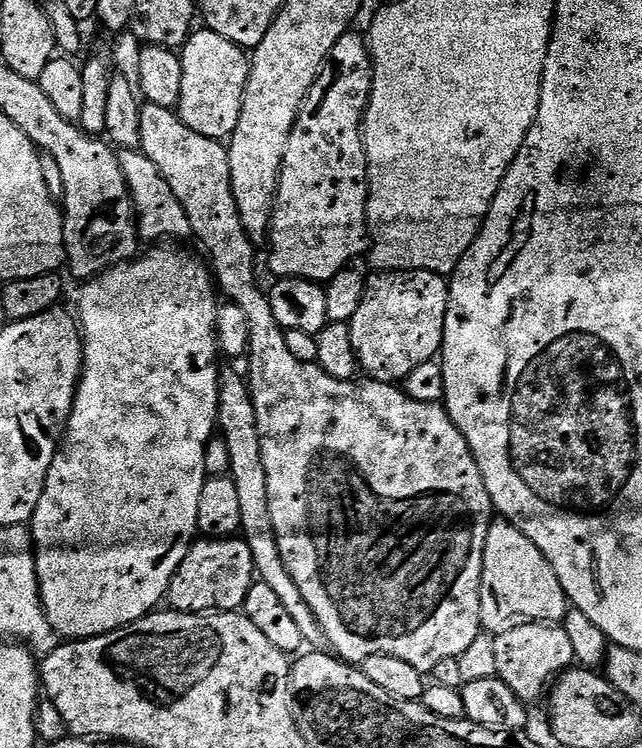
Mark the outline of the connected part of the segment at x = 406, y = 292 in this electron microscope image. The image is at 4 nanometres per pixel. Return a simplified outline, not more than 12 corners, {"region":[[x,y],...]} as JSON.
{"region":[[369,275],[348,324],[371,379],[441,355],[449,281]]}

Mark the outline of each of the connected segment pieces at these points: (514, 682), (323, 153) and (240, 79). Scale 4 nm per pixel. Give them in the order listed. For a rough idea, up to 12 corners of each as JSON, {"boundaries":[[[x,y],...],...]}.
{"boundaries":[[[560,624],[493,639],[496,676],[525,705],[574,664]],[[349,30],[300,107],[273,277],[326,282],[370,248],[368,42]],[[222,34],[184,43],[180,120],[227,141],[249,53]]]}

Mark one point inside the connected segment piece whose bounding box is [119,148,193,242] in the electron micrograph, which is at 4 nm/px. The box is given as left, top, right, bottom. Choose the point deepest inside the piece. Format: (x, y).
(159, 216)

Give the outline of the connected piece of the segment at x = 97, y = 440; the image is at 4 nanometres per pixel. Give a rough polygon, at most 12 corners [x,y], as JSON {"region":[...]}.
{"region":[[152,246],[80,292],[30,521],[57,637],[124,628],[198,536],[218,289]]}

